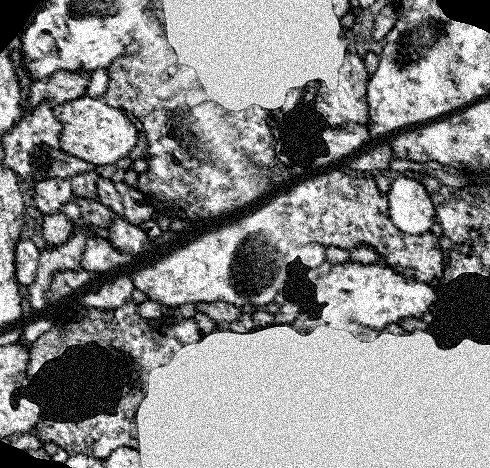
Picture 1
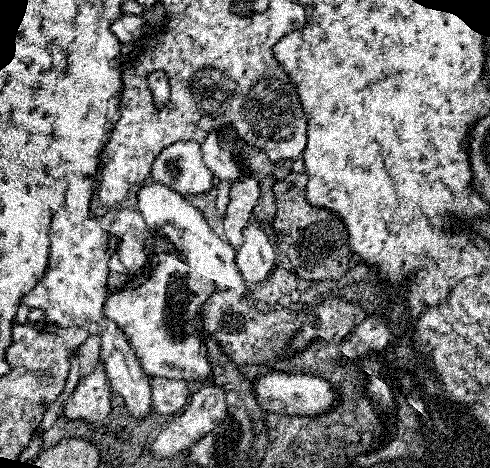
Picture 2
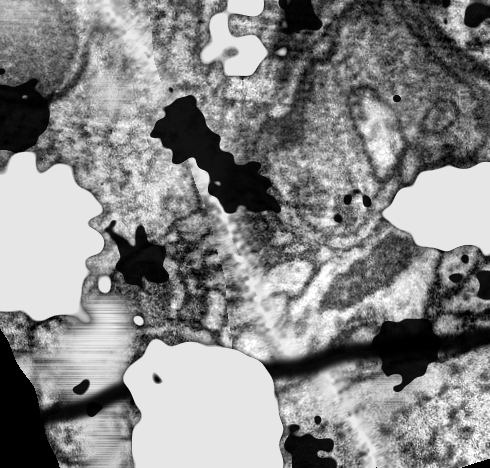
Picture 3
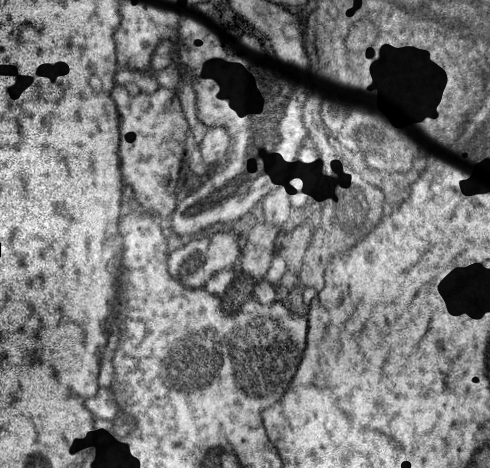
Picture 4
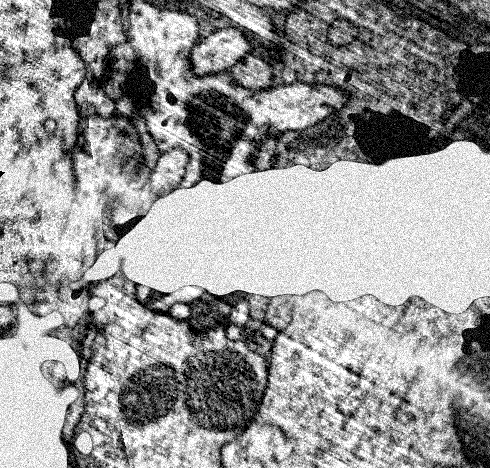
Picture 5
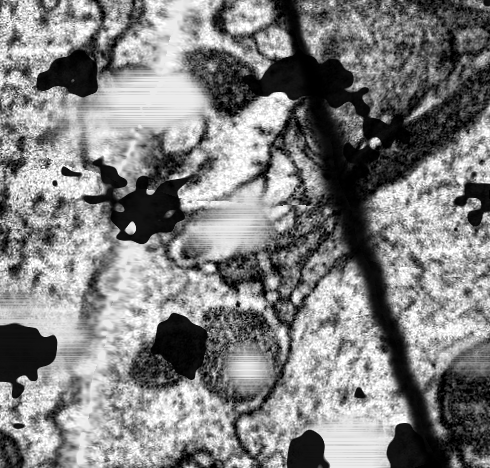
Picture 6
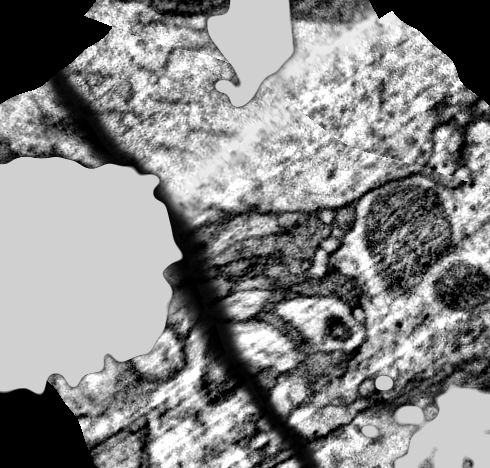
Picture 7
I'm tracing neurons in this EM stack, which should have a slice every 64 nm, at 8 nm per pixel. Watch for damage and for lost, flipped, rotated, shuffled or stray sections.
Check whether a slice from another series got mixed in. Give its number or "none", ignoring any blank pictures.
1

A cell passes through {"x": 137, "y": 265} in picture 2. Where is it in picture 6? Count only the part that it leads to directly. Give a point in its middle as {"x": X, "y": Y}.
{"x": 183, "y": 134}

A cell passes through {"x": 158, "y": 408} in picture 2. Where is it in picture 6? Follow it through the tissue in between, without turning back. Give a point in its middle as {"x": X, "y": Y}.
{"x": 274, "y": 43}

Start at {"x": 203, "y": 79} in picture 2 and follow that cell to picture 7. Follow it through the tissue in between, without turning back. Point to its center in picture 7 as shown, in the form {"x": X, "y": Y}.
{"x": 447, "y": 272}

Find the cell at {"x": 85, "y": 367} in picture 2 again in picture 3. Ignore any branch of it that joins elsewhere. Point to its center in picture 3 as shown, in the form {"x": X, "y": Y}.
{"x": 444, "y": 324}

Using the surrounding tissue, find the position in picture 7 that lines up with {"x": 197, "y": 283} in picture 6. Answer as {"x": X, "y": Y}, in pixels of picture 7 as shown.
{"x": 380, "y": 309}

